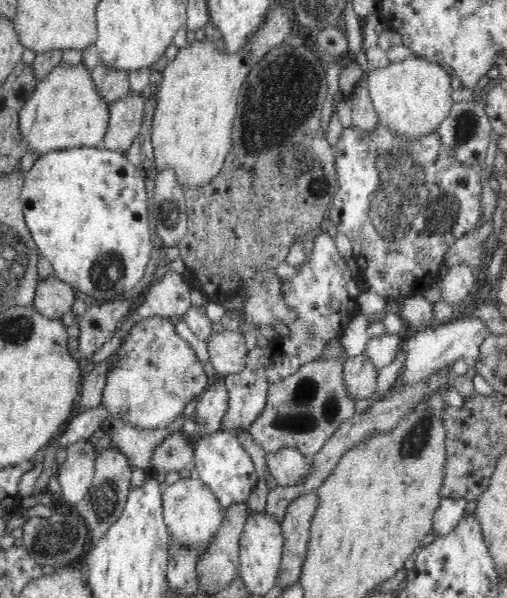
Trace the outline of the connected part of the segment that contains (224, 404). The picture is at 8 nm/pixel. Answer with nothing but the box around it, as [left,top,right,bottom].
[180,382,229,436]

